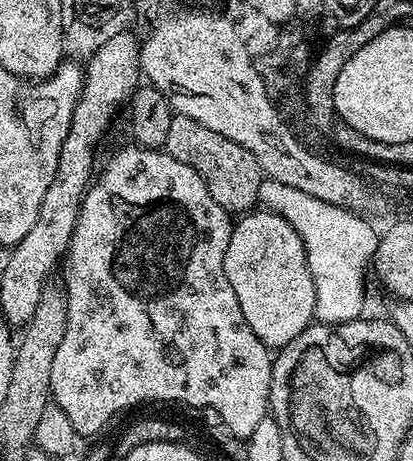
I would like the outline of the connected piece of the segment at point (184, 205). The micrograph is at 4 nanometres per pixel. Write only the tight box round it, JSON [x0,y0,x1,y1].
[51,143,273,439]

